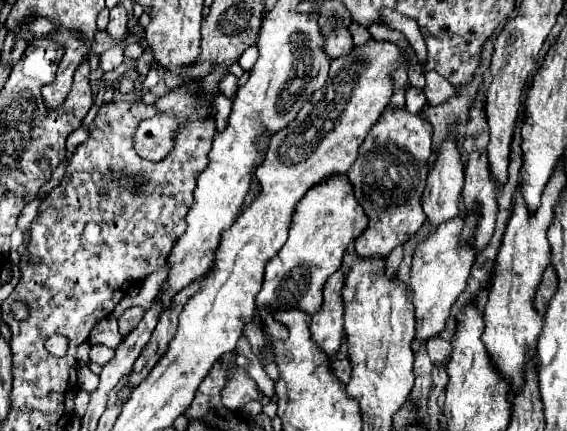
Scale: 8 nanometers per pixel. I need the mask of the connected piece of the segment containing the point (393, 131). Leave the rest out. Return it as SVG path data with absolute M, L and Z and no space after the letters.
M392 107L386 109L378 123L372 125L368 131L364 143L358 149L358 159L356 163L348 169L348 179L354 185L356 199L364 207L368 215L368 227L366 231L356 239L356 253L360 257L372 257L372 255L384 255L396 247L406 243L426 221L424 209L422 209L422 193L426 187L426 175L428 175L428 159L432 155L432 125L428 123L422 113L408 113L406 107Z

